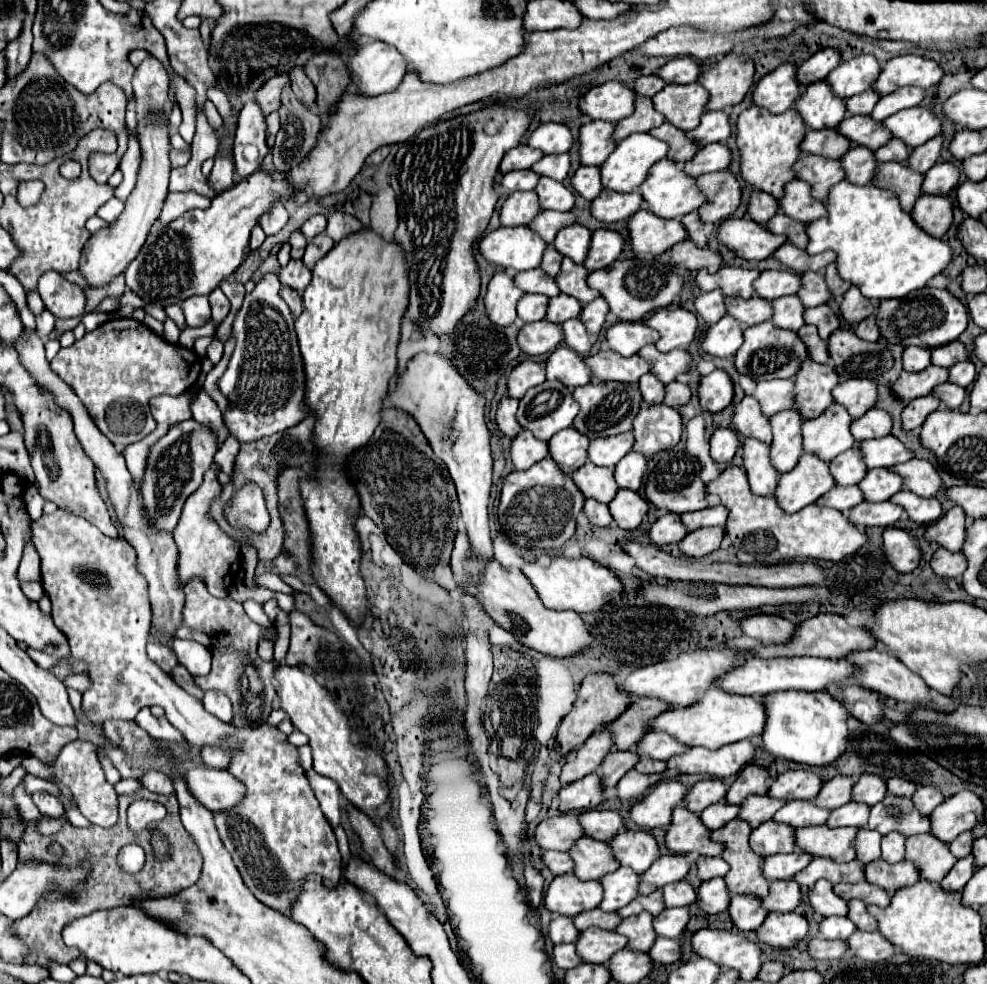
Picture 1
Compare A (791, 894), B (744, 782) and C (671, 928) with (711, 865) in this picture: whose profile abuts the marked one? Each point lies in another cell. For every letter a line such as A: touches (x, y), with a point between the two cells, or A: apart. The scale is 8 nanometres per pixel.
A: apart
B: apart
C: apart

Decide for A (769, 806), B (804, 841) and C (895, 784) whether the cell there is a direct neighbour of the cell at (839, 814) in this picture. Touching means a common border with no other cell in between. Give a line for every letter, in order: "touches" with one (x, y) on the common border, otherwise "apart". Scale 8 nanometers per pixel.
A: apart
B: touches (840, 826)
C: apart

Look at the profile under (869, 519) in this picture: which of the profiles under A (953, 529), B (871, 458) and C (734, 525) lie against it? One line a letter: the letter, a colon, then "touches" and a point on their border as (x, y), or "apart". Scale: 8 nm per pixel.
A: apart
B: apart
C: touches (851, 522)

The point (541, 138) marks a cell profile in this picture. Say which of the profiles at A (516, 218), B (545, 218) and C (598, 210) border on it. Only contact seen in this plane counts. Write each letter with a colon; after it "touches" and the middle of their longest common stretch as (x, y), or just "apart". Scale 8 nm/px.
A: apart
B: apart
C: apart

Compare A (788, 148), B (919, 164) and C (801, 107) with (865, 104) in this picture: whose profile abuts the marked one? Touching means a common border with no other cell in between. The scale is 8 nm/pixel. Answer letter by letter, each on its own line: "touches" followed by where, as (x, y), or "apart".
A: apart
B: apart
C: touches (845, 107)

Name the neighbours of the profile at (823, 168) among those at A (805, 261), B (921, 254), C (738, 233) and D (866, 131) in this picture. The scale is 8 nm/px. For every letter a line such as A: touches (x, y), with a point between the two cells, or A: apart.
A: apart
B: touches (832, 186)
C: apart
D: apart

